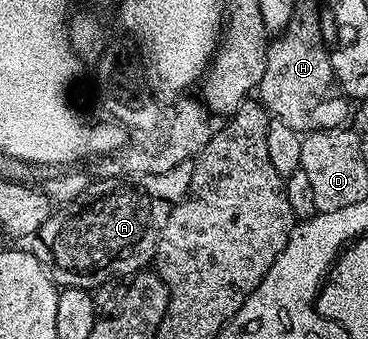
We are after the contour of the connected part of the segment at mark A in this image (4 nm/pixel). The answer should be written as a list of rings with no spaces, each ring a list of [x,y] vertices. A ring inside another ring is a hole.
[[[186,162],[174,165],[170,173],[161,175],[133,179],[96,179],[75,202],[53,210],[47,221],[40,226],[38,240],[44,246],[48,273],[57,288],[95,289],[108,279],[125,277],[124,275],[132,277],[145,270],[153,262],[156,243],[160,240],[160,234],[173,207],[187,196],[188,186],[192,183],[192,169],[193,164]]]

